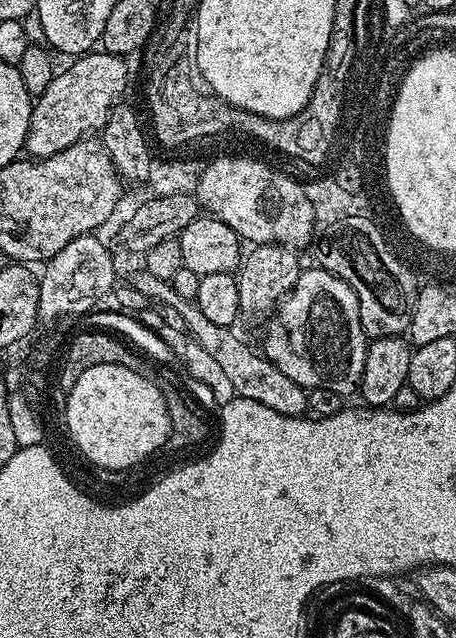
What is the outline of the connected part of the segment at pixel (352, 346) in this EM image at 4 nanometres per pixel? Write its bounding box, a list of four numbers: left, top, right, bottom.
[260,265,368,397]

